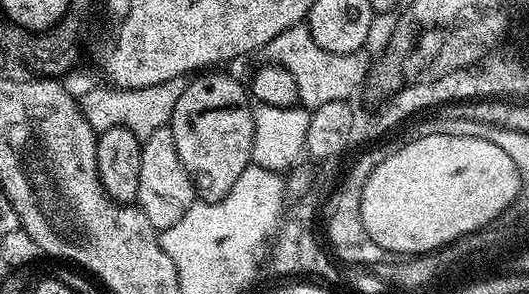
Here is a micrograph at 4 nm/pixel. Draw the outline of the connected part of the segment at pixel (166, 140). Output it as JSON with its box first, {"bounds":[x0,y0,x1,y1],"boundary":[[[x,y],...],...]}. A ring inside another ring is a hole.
{"bounds":[137,125,196,232],"boundary":[[[169,125],[161,126],[143,139],[137,198],[138,208],[158,232],[176,224],[196,200],[194,185],[187,175],[187,170],[180,163],[179,152],[176,150],[176,142]]]}

